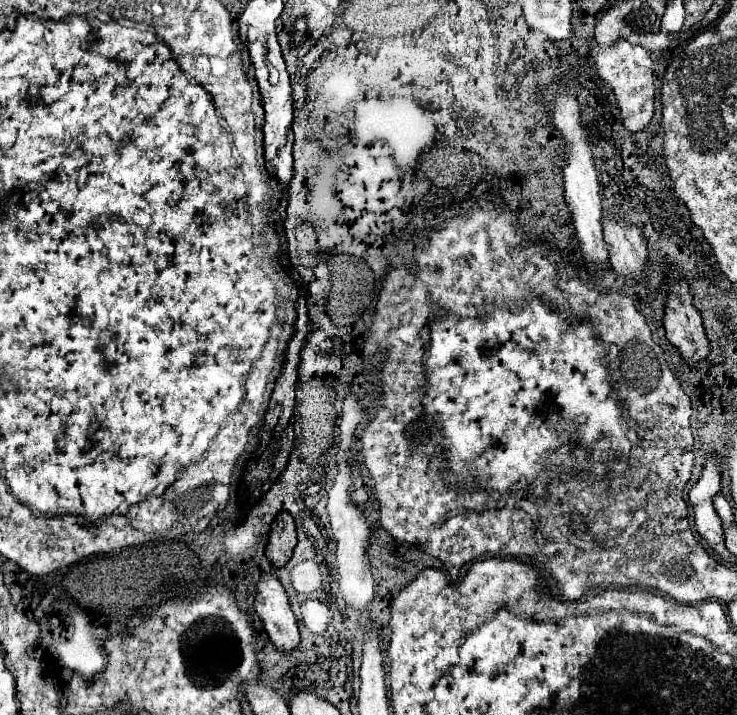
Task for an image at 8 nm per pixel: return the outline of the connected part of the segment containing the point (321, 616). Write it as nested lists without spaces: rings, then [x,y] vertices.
[[[306,600],[302,606],[300,606],[300,614],[302,614],[302,622],[304,626],[314,632],[314,634],[322,634],[330,620],[332,620],[332,612],[326,604],[318,602],[318,600]]]

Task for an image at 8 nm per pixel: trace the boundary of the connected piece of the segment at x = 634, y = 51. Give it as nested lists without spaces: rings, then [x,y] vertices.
[[[594,38],[586,40],[588,44],[588,56],[592,58],[598,76],[612,84],[618,108],[622,110],[622,122],[626,130],[630,132],[640,132],[646,130],[646,126],[652,122],[654,114],[654,64],[650,58],[650,52],[642,46],[634,46],[624,38],[618,38],[614,46],[598,46]]]

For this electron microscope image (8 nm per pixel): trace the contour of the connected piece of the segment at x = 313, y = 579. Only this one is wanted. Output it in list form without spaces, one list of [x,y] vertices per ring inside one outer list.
[[[312,560],[300,562],[292,568],[292,586],[296,592],[310,594],[318,590],[320,584],[322,584],[322,576],[320,576],[320,566],[316,562]]]

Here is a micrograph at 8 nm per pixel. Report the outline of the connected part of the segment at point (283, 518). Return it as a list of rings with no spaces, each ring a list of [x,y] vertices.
[[[280,512],[274,518],[272,528],[270,528],[270,536],[268,536],[268,544],[266,544],[266,558],[274,566],[284,566],[290,560],[294,546],[296,546],[294,520],[292,520],[290,512]]]

